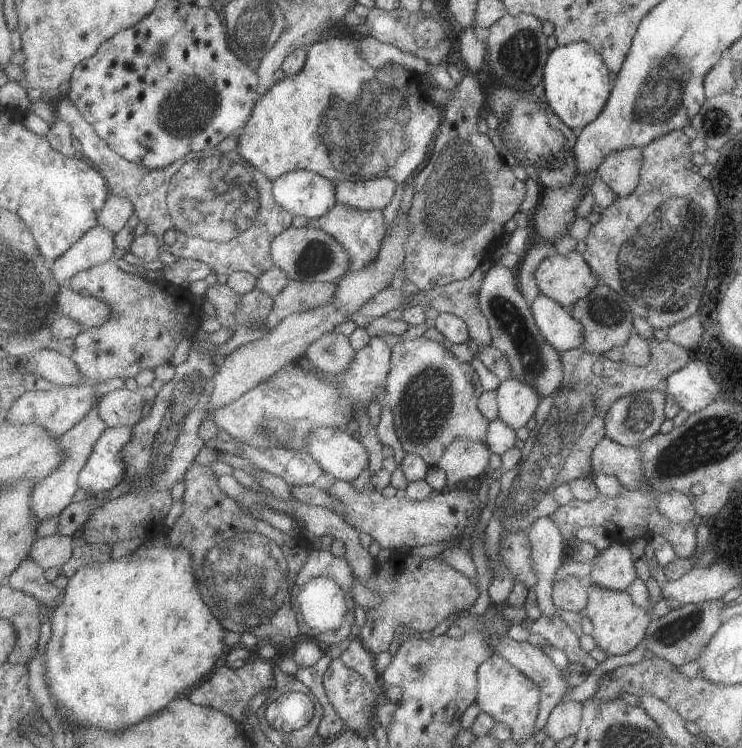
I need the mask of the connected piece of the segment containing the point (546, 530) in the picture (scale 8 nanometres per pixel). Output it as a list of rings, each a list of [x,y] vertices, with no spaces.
[[[547,517],[537,518],[525,531],[529,542],[529,558],[537,583],[533,588],[537,597],[537,609],[541,616],[553,618],[561,612],[551,602],[555,573],[564,563],[566,542],[561,538],[557,526]]]

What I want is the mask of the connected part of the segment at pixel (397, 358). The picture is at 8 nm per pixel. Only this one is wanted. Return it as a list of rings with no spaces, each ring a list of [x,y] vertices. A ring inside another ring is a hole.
[[[411,333],[393,347],[392,372],[389,372],[385,395],[394,416],[396,436],[406,455],[421,456],[431,467],[437,467],[447,448],[459,438],[469,438],[486,444],[490,421],[479,406],[479,400],[485,392],[481,378],[472,364],[459,360],[441,342]]]

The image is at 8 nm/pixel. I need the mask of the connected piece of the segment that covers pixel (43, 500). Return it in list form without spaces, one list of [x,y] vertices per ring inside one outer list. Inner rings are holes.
[[[98,406],[93,408],[92,412],[72,430],[69,430],[63,437],[61,437],[61,448],[67,450],[67,458],[63,462],[63,466],[59,466],[51,476],[47,476],[45,480],[37,482],[31,496],[31,510],[35,514],[35,518],[39,520],[39,524],[51,516],[59,516],[69,504],[75,502],[75,494],[81,488],[81,472],[87,465],[97,440],[101,438],[101,434],[107,430],[108,425],[103,418],[101,418]]]

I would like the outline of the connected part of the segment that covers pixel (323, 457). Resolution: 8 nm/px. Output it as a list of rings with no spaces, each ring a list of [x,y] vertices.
[[[319,426],[307,438],[305,449],[335,480],[351,482],[370,466],[368,449],[343,428]]]

